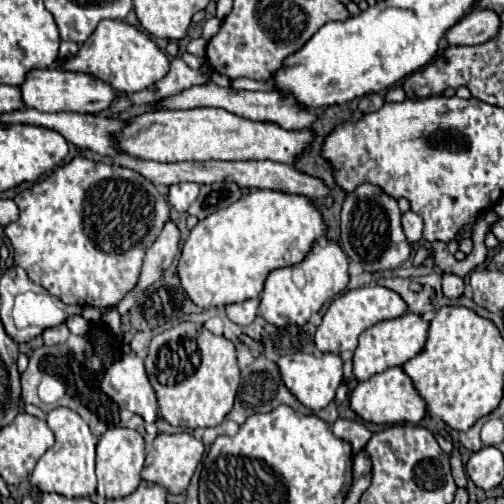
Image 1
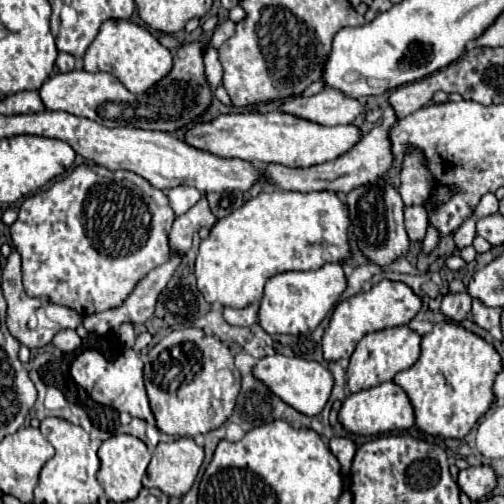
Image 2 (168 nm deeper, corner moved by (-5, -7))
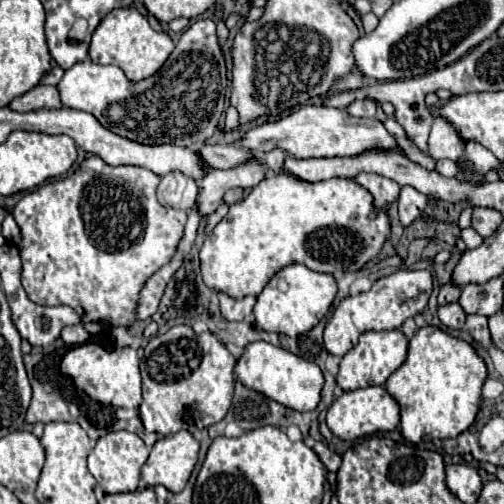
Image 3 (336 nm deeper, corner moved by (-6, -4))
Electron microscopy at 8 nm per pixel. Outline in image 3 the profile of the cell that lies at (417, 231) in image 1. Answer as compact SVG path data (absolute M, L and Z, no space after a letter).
M403 186L401 194L399 194L399 218L401 224L407 228L411 226L425 210L427 206L427 196L421 194L419 190L411 188L411 186Z

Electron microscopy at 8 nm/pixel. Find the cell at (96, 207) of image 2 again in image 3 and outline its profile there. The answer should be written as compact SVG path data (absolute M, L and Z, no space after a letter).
M85 166L63 180L49 182L27 192L13 208L21 228L19 256L23 260L21 282L27 296L41 306L71 306L83 322L109 320L113 326L129 326L135 320L139 290L147 278L171 260L187 222L185 210L173 210L157 200L159 176L139 166Z

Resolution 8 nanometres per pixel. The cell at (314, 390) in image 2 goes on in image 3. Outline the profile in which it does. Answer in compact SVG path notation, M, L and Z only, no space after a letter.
M251 342L247 344L243 356L235 364L237 378L251 390L265 394L267 398L289 406L297 412L311 412L321 402L321 390L325 384L323 372L315 362L307 362L279 346L269 342Z

